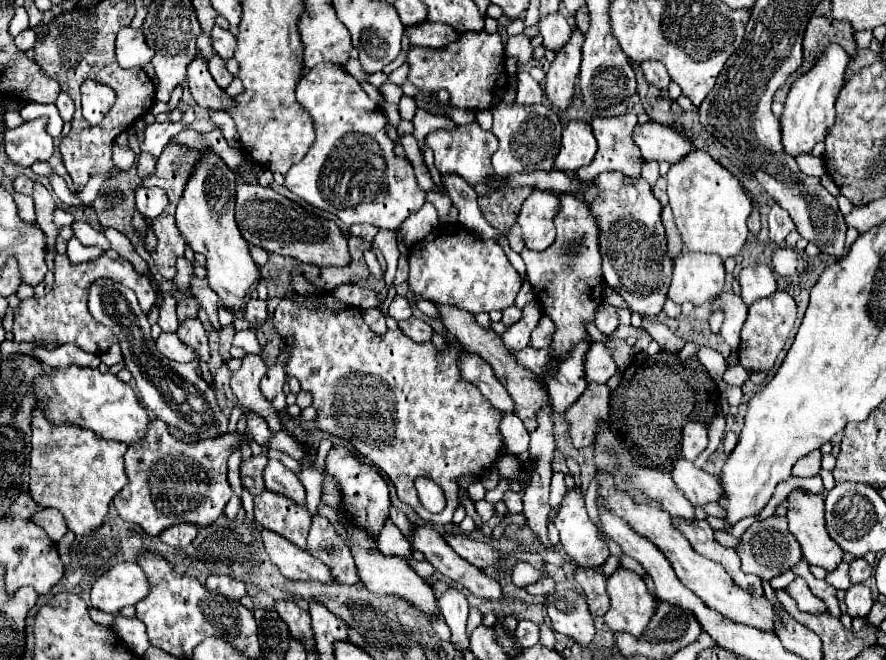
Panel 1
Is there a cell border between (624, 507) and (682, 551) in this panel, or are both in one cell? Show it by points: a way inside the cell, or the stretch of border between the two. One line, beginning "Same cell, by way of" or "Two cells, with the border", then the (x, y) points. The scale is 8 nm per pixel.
Same cell, by way of (656, 523)

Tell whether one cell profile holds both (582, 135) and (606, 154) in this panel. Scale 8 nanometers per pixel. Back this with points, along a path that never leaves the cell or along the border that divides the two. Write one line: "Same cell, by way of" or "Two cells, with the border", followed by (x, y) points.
Two cells, with the border (572, 176), (572, 174), (575, 174), (575, 171), (591, 163), (596, 155), (598, 143), (593, 135), (590, 123)

